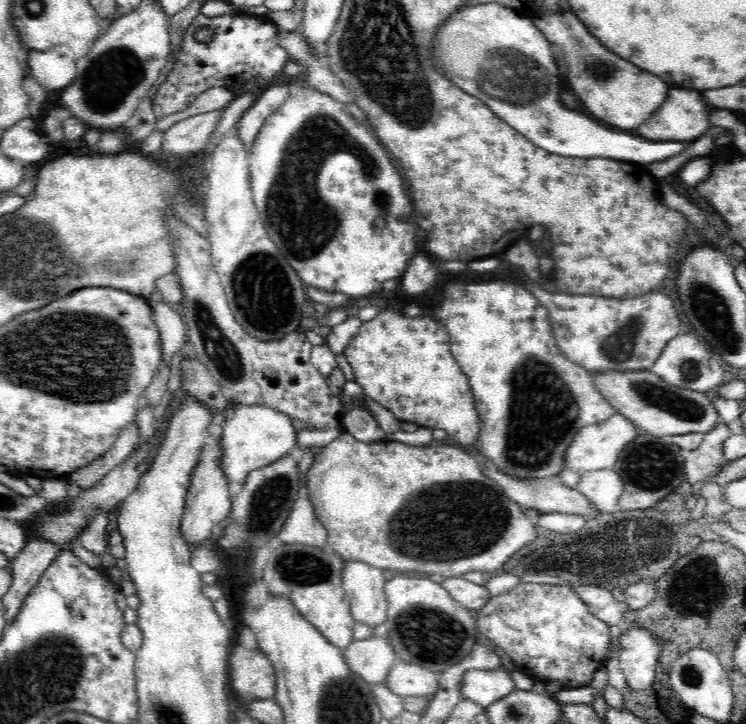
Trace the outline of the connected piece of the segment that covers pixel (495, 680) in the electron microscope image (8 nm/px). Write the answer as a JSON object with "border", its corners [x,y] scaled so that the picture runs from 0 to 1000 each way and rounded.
{"border":[[[677,923],[661,927],[654,924],[627,925],[627,928],[622,928],[617,956],[621,964],[653,977],[684,959],[689,950],[689,941],[684,935],[684,928]]]}

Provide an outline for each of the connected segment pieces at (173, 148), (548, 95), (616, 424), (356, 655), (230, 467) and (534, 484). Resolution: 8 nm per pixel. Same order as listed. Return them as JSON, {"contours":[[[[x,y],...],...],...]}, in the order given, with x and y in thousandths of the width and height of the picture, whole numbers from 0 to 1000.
{"contours":[[[[290,151],[233,170],[218,184],[217,210],[223,215],[236,215],[271,207],[284,191],[298,155],[300,151]]],[[[654,4],[637,6],[621,10],[611,19],[598,26],[598,33],[584,47],[584,61],[592,55],[592,91],[595,102],[625,130],[633,130],[643,135],[654,149],[678,171],[682,171],[700,188],[705,188],[713,199],[751,215],[769,215],[769,218],[823,218],[836,224],[885,224],[898,215],[912,213],[922,195],[903,196],[869,196],[866,191],[853,191],[847,185],[834,185],[815,180],[807,171],[791,160],[783,160],[780,155],[761,152],[751,138],[751,99],[748,88],[743,83],[743,75],[737,69],[737,58],[732,55],[729,46],[713,30],[710,18],[693,15],[689,8],[680,10],[674,6]]],[[[830,570],[806,584],[788,586],[779,591],[761,616],[756,627],[756,646],[777,653],[780,651],[800,651],[820,646],[826,641],[834,619],[855,602],[854,588]]],[[[507,877],[469,888],[460,903],[469,925],[499,948],[516,939],[534,907],[521,883]]],[[[346,559],[314,562],[299,583],[295,602],[298,645],[306,666],[326,669],[334,652],[354,646],[390,624],[398,624],[397,597],[391,579],[373,566]]],[[[646,637],[643,638],[646,652],[654,660],[662,663],[664,669],[668,669],[673,674],[673,680],[682,685],[684,691],[696,696],[700,702],[716,702],[716,704],[727,704],[727,709],[753,709],[753,710],[776,710],[782,713],[787,720],[791,717],[799,717],[799,703],[794,703],[791,692],[786,691],[786,686],[775,678],[775,675],[767,675],[760,670],[756,670],[748,660],[705,660],[705,663],[697,663],[688,657],[681,657],[677,652],[670,652],[661,641]]]]}

